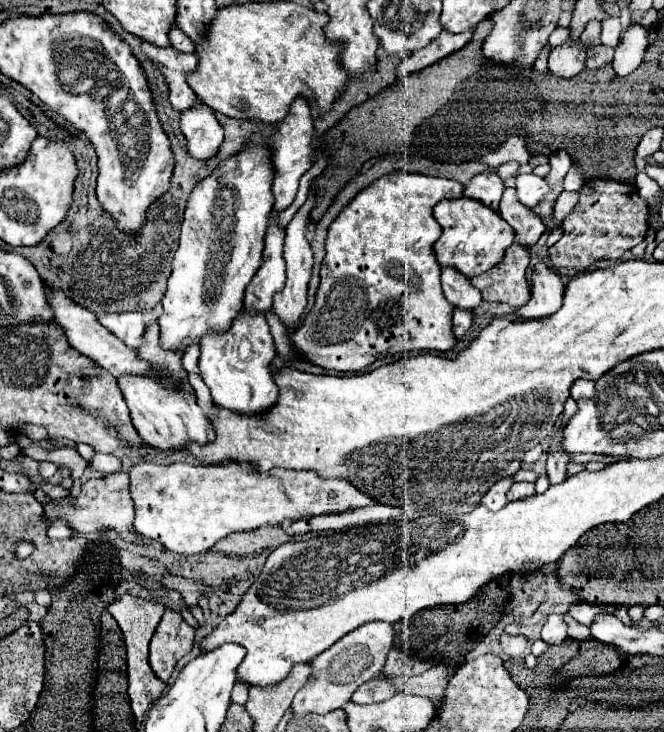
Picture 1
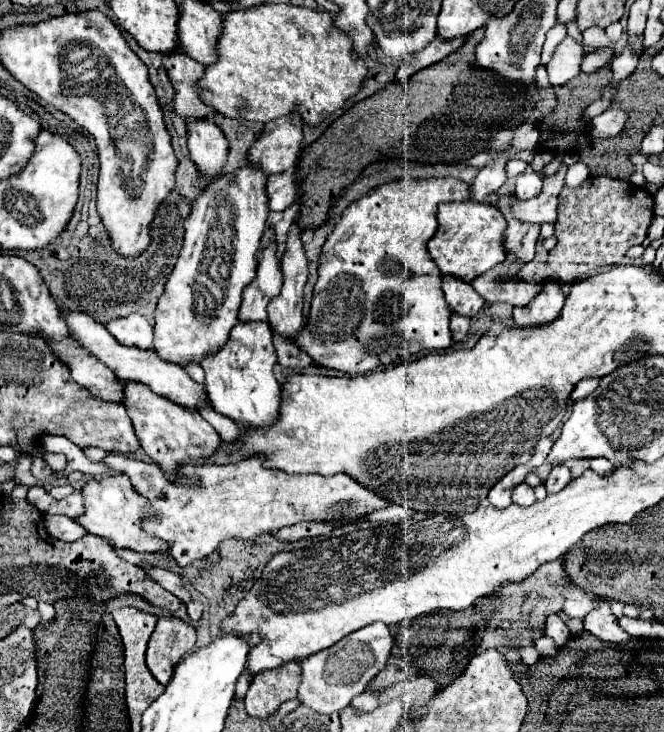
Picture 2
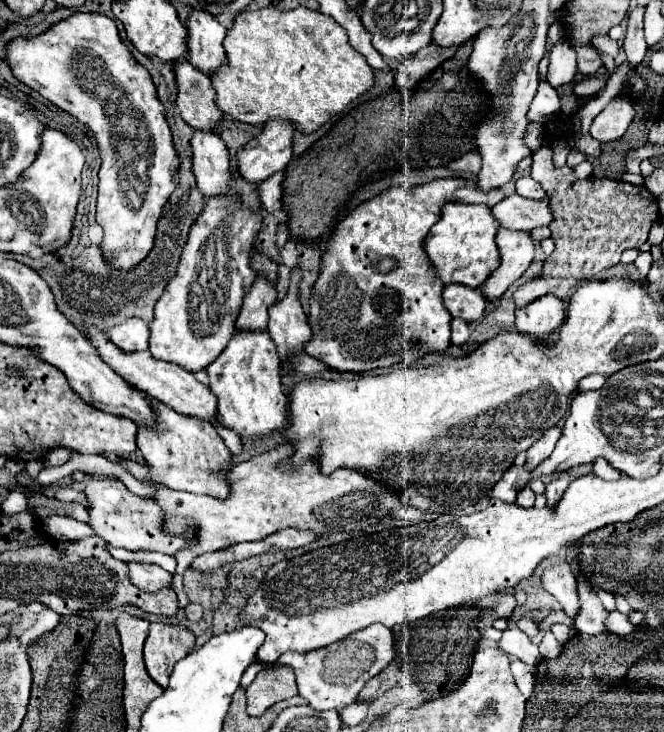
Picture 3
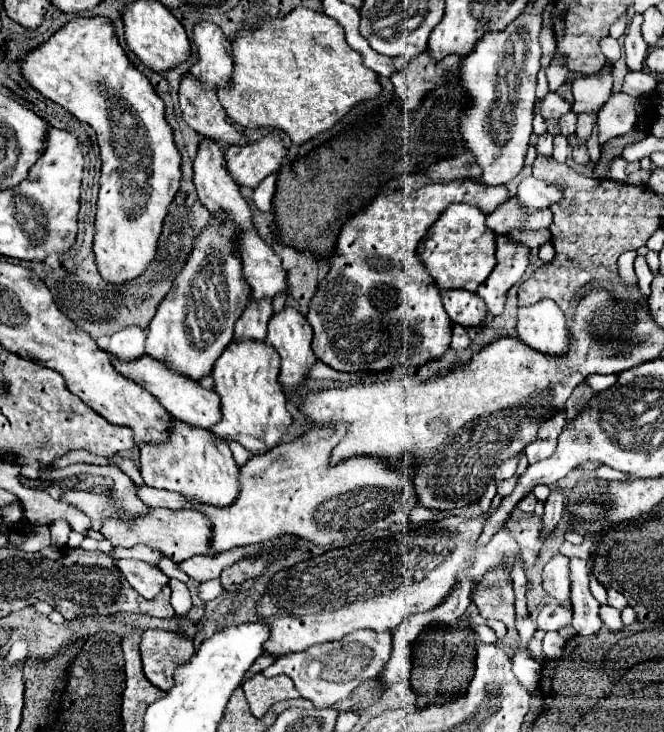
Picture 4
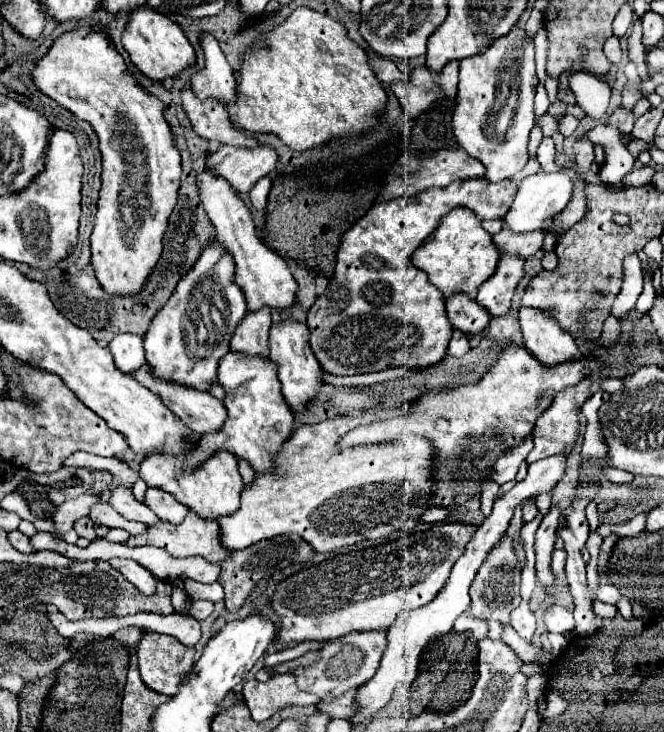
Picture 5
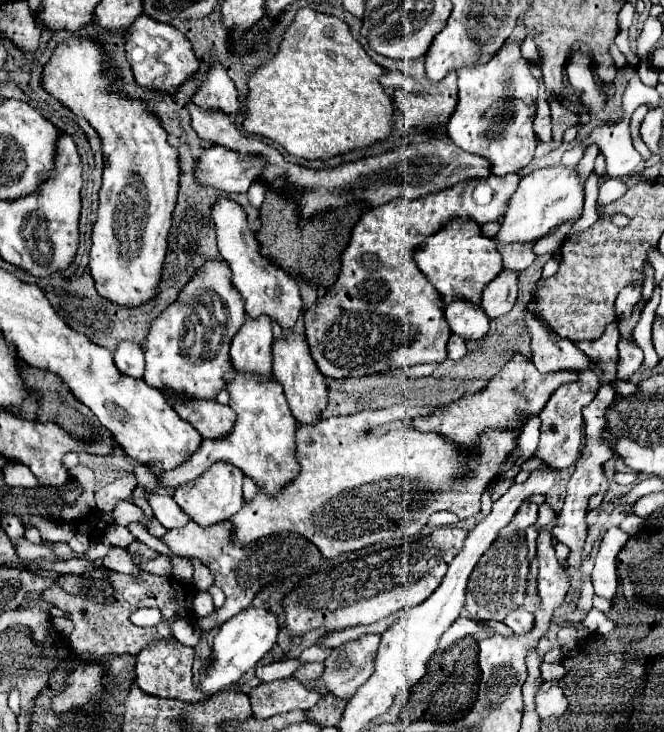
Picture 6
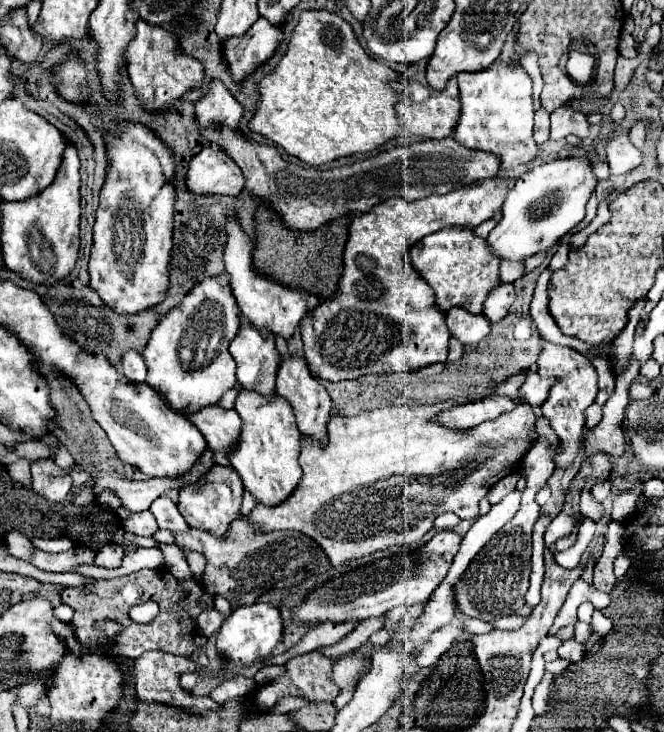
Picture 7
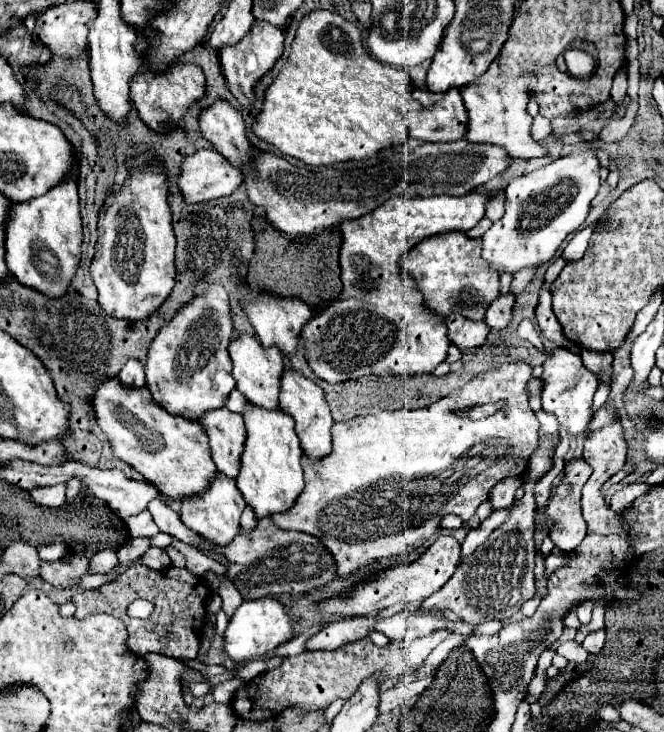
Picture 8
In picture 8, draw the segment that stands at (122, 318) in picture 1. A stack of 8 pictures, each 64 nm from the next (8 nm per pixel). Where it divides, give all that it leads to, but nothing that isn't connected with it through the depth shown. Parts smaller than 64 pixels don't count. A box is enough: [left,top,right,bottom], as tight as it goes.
[118,360,144,386]

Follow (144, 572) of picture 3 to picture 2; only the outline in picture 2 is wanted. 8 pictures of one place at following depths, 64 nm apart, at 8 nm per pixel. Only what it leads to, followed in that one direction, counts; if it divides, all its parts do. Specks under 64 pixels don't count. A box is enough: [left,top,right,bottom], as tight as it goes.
[146,568,192,602]

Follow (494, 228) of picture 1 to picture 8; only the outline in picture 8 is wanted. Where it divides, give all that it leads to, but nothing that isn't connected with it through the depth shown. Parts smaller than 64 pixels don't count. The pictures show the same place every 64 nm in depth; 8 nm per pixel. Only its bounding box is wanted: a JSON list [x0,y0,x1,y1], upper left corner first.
[402,232,500,320]

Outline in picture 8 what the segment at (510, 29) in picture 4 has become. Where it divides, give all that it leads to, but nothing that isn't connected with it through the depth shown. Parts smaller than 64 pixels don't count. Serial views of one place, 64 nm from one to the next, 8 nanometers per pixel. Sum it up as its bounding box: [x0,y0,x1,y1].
[460,76,544,160]

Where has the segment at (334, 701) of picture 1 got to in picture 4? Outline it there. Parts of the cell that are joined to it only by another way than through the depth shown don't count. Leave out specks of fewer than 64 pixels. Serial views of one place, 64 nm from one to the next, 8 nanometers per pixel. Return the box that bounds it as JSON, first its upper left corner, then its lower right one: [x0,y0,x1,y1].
[262,630,392,708]

